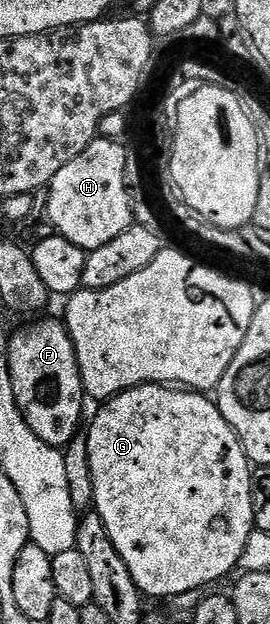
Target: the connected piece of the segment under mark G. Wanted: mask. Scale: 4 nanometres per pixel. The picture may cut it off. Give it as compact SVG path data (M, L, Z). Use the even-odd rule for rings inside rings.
M169 384L136 386L123 391L116 398L110 398L105 406L93 418L93 427L87 431L87 456L91 456L91 480L95 484L93 505L95 513L101 517L107 528L107 536L111 536L111 544L123 556L123 564L127 564L135 584L142 595L170 600L179 593L191 592L192 589L209 588L212 582L225 578L238 569L238 562L247 546L248 537L254 532L253 515L253 482L254 471L251 469L249 457L241 447L237 434L223 420L223 412L219 412L216 401L201 392L188 388L174 388Z

